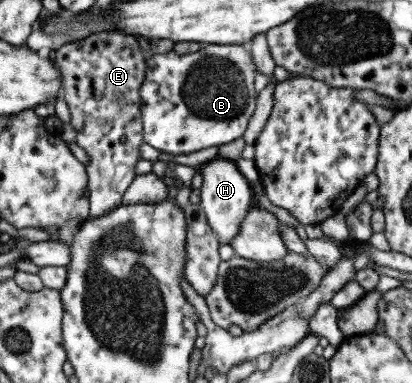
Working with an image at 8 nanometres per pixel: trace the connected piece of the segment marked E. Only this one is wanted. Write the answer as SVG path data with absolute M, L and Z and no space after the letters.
M117 31L95 32L66 42L54 51L54 63L61 79L61 98L69 107L70 123L76 131L75 143L88 155L84 168L90 218L105 215L119 206L124 191L135 177L134 165L141 159L139 146L143 142L139 84L143 82L146 61L135 37Z

